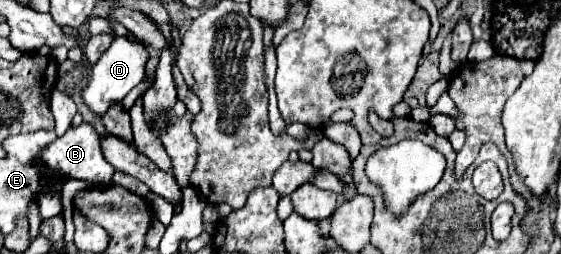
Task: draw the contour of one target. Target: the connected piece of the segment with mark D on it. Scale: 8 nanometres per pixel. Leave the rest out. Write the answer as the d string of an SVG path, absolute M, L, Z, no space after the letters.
M116 36L112 40L110 48L92 66L92 80L84 90L84 102L92 108L92 112L102 116L106 112L106 106L110 106L114 102L122 102L122 98L134 86L138 86L142 82L148 58L150 58L150 54L148 54L148 50L146 50L146 46L142 42L130 40L128 36Z

